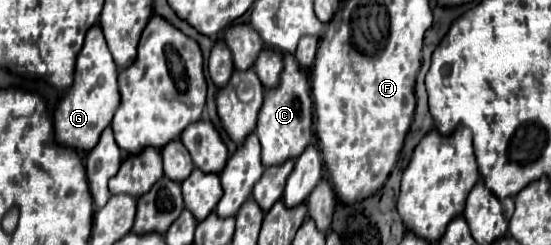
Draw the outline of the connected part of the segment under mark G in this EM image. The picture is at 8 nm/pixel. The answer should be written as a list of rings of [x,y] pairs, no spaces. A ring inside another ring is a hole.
[[[93,25],[85,35],[85,45],[77,57],[75,69],[75,83],[61,99],[59,107],[55,109],[55,141],[65,147],[73,147],[77,151],[91,151],[101,131],[111,123],[113,113],[119,105],[119,89],[117,89],[117,65],[107,49],[103,31],[99,25]]]

